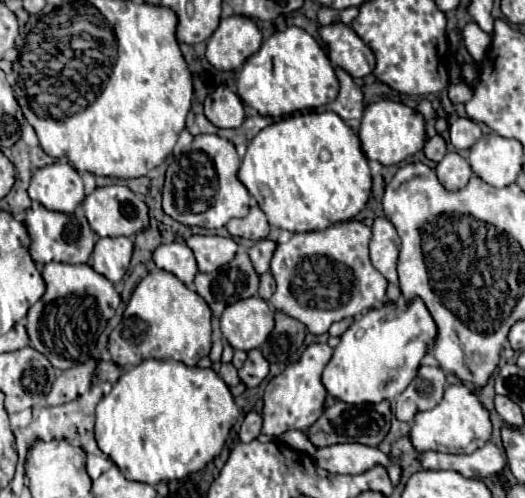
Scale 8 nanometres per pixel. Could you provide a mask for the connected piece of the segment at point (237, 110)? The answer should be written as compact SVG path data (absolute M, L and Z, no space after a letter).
M221 85L205 99L205 117L215 127L241 127L245 119L243 103L229 87Z

